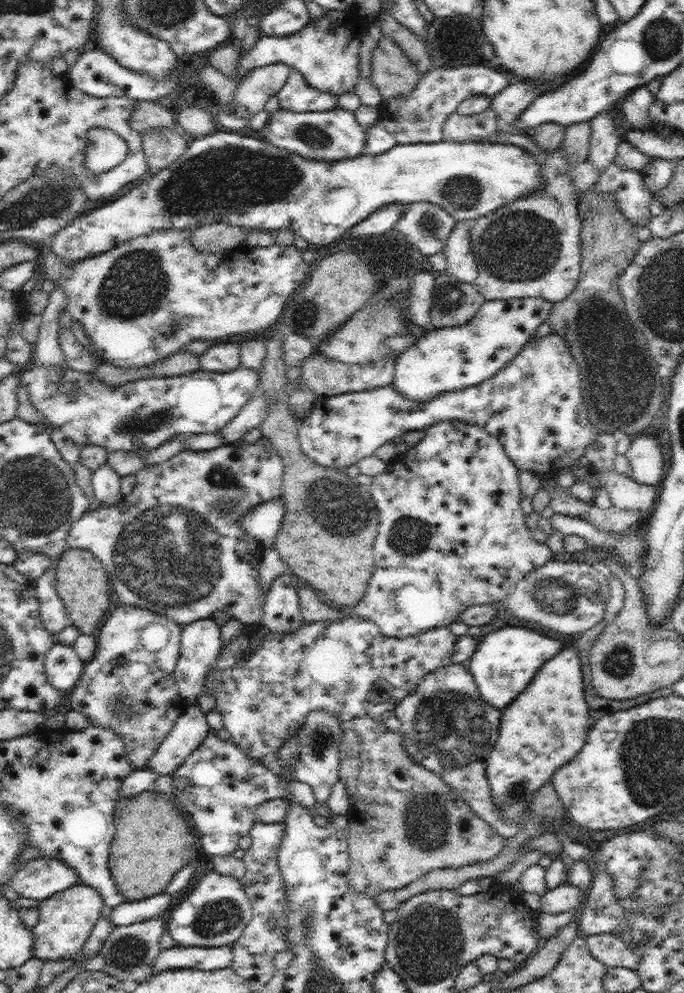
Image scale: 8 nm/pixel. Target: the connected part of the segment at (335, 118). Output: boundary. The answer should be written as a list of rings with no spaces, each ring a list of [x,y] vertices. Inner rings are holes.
[[[279,108],[270,113],[266,125],[260,134],[268,145],[286,150],[289,154],[298,157],[321,162],[333,162],[352,159],[364,153],[367,137],[365,131],[360,127],[354,111],[344,108],[333,109],[324,112],[294,112]]]

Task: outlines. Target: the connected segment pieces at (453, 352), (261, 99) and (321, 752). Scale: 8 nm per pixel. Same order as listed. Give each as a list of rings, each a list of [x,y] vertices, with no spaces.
[[[510,298],[508,300],[486,301],[474,314],[474,318],[462,326],[429,328],[428,332],[418,339],[406,351],[395,358],[395,375],[392,386],[412,402],[426,402],[432,396],[462,390],[476,386],[492,378],[501,368],[504,368],[520,351],[526,343],[534,338],[538,327],[548,320],[553,303],[543,298]]]
[[[282,62],[254,68],[246,73],[234,92],[234,108],[223,110],[218,108],[214,119],[223,131],[243,132],[249,128],[250,117],[264,108],[267,100],[276,95],[286,84],[290,74],[290,66]]]
[[[324,709],[312,710],[306,715],[304,723],[296,729],[293,738],[286,740],[275,754],[260,759],[260,763],[277,775],[280,774],[282,768],[290,766],[293,769],[292,776],[296,778],[296,781],[310,785],[318,805],[326,804],[333,786],[339,781],[339,749],[342,734],[344,734],[344,726],[338,715],[330,714]]]

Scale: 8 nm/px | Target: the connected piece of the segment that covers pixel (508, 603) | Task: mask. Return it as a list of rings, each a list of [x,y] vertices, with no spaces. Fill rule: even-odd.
[[[554,557],[520,578],[500,602],[510,618],[534,622],[550,632],[584,634],[603,620],[609,598],[609,579],[592,565]]]

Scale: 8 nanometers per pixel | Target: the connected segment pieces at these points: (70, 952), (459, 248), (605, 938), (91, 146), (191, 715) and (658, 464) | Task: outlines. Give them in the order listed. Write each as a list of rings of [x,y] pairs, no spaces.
[[[79,883],[60,894],[53,895],[40,901],[38,923],[32,929],[34,954],[33,956],[50,962],[50,960],[77,959],[84,942],[98,922],[104,906],[102,896],[90,886]]]
[[[468,221],[457,222],[443,250],[448,264],[446,272],[462,282],[469,283],[474,283],[479,276],[470,237],[472,226]]]
[[[604,933],[586,936],[586,939],[592,956],[607,967],[622,966],[632,970],[638,968],[638,955],[620,936]]]
[[[92,128],[87,133],[85,168],[91,176],[116,170],[127,158],[128,144],[118,133],[104,128]]]
[[[198,704],[190,705],[174,723],[154,755],[148,759],[146,769],[158,775],[170,775],[204,741],[210,731],[206,715]]]
[[[636,436],[628,451],[625,453],[630,466],[632,466],[632,478],[639,483],[660,486],[662,476],[664,476],[664,456],[660,449],[660,442],[656,440],[656,436]]]

